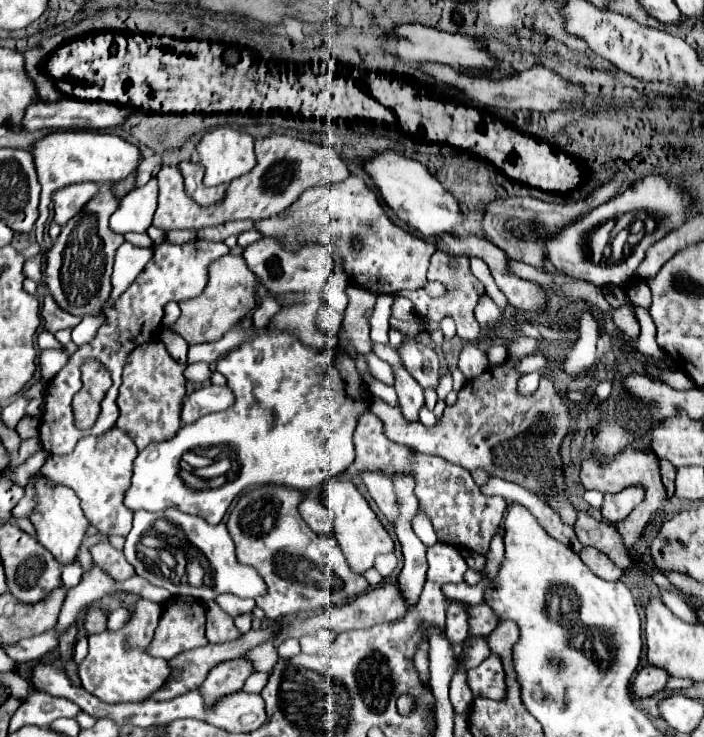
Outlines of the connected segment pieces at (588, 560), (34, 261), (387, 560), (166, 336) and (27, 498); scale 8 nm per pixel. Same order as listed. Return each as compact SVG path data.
M584 547L580 559L602 579L606 581L618 581L622 575L628 573L628 569L618 567L616 563L612 563L612 559L608 559L604 553L600 553L598 549L592 547Z
M40 251L37 255L34 255L32 259L28 259L26 265L24 265L24 275L26 275L28 279L32 279L37 285L42 283L42 253L43 251Z
M394 553L378 555L374 562L374 567L378 569L378 573L380 573L382 577L388 577L388 575L396 569L396 565L398 565L398 559L396 559L396 555L394 555Z
M162 331L162 333L160 333L160 339L164 341L164 345L166 345L166 349L168 349L168 353L172 355L174 361L178 361L178 363L186 363L188 343L186 343L182 337L174 335L172 331Z
M30 481L28 489L26 489L26 495L24 495L24 497L20 499L20 503L12 509L12 513L18 515L18 517L28 517L28 513L32 513L32 505L36 505L36 499L32 497L32 481Z

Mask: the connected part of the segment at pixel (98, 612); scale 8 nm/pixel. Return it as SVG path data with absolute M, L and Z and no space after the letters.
M90 609L88 613L86 613L86 619L84 619L84 629L92 635L92 633L100 633L100 631L104 631L104 627L106 627L106 611L102 611L102 609Z

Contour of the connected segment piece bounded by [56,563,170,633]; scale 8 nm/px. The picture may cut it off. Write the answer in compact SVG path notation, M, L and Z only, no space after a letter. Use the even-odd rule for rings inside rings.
M94 563L92 569L84 573L82 581L68 591L56 629L60 633L64 633L64 629L68 629L68 625L72 625L82 611L86 611L90 605L94 605L96 601L100 601L102 597L112 595L112 593L136 593L138 597L144 597L144 599L150 599L156 603L164 603L170 597L170 593L166 589L154 587L138 575L130 577L126 581L116 581L116 579L112 581L112 577Z

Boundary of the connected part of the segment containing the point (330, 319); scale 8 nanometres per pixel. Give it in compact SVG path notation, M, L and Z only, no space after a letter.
M322 307L322 309L318 311L316 323L318 323L318 327L320 327L322 331L326 331L328 335L336 335L338 329L340 329L342 319L344 319L342 313L338 313L338 311L330 309L330 307Z

